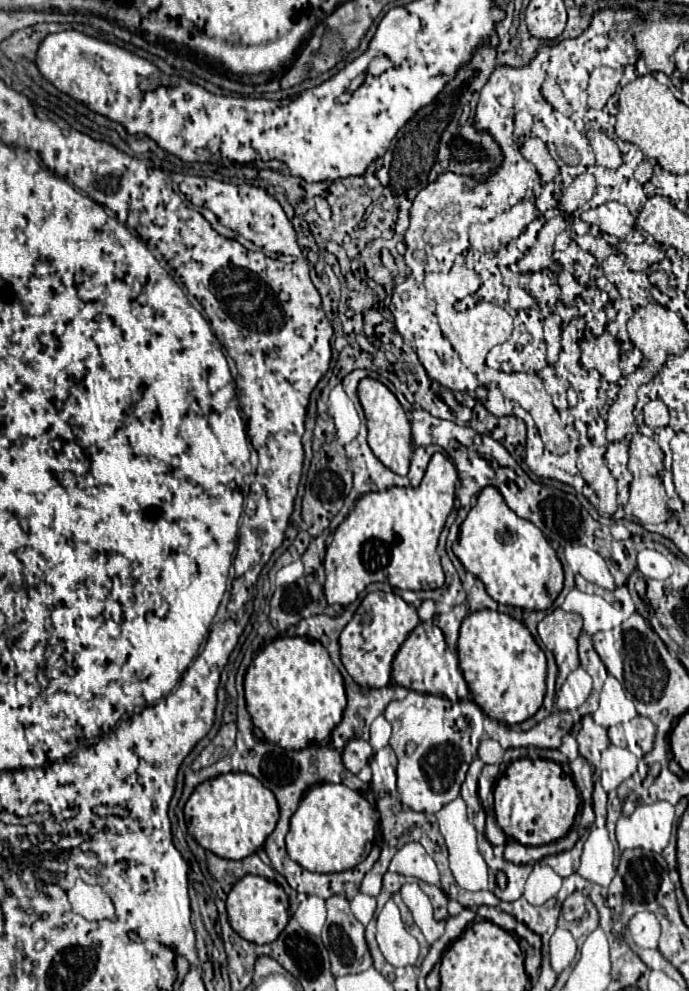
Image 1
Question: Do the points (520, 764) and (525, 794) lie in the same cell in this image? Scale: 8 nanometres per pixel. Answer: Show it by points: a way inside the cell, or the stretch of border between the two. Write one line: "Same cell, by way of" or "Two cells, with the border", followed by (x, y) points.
Same cell, by way of (536, 774)

